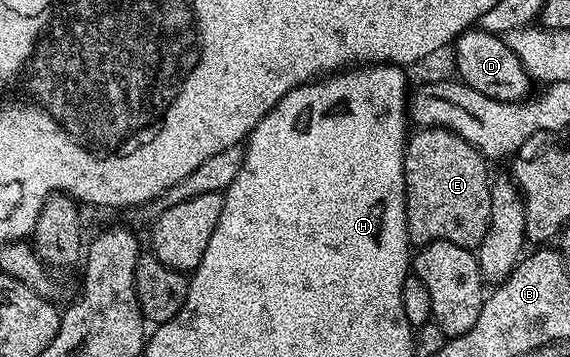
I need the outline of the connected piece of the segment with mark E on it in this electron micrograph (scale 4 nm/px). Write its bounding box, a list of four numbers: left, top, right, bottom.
[405,127,491,249]

